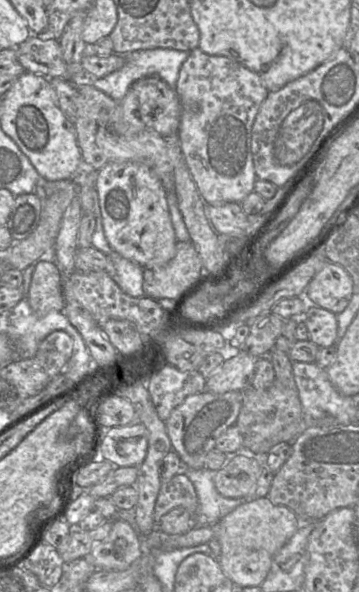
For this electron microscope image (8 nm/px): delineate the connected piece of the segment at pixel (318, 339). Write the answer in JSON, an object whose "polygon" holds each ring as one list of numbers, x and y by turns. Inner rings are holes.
{"polygon":[[310,305,304,316,300,317,305,323,309,341,318,347,330,347,337,340,337,315,329,310]]}

